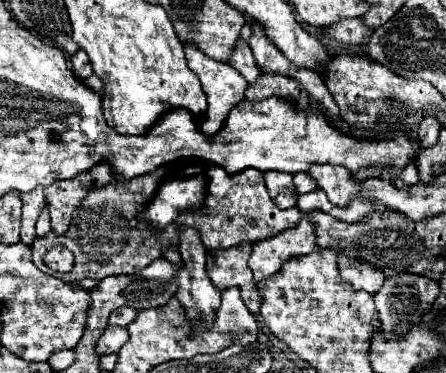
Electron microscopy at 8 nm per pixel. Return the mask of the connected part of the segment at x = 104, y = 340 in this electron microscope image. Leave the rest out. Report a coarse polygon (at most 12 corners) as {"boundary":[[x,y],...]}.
{"boundary":[[108,325],[98,339],[96,355],[118,353],[126,327]]}

